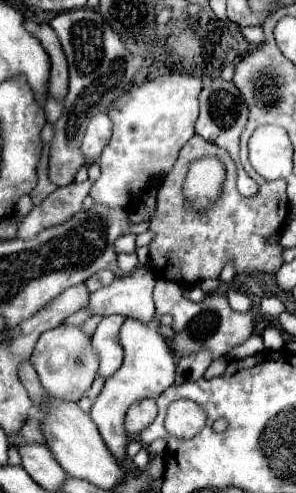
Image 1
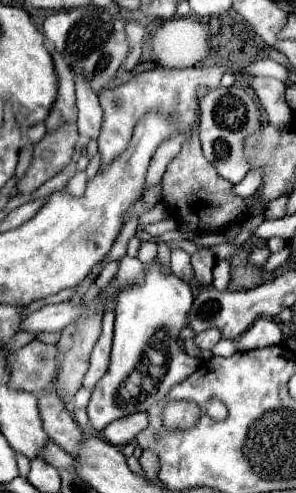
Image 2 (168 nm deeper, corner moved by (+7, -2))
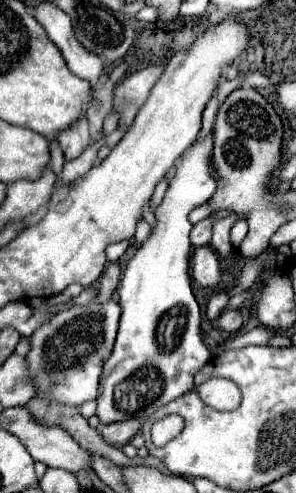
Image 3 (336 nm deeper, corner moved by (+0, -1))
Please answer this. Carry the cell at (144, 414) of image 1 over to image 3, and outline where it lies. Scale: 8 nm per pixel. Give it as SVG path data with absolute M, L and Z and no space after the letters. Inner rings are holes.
M126 420L126 422L112 422L102 426L100 436L112 444L112 446L122 446L134 438L134 434L140 430L140 420Z

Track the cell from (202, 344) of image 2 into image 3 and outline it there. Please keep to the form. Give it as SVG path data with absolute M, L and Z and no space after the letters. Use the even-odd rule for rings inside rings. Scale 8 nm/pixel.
M226 310L220 318L218 318L218 328L222 332L228 332L228 334L234 334L242 328L242 314L240 310Z

